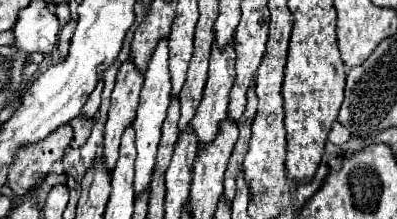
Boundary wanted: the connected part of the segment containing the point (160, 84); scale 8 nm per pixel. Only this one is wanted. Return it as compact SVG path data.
M163 39L163 43L159 43L159 47L155 49L147 73L145 73L145 83L141 89L141 101L139 101L139 109L137 109L137 117L133 121L133 129L135 129L135 145L137 145L137 159L135 159L135 197L141 195L143 191L147 191L149 181L151 181L151 171L155 165L155 155L157 155L157 145L161 139L161 125L165 121L167 115L167 107L171 103L169 91L171 91L171 79L169 79L169 67L167 67L167 59L169 59L169 49L167 49L167 41Z

